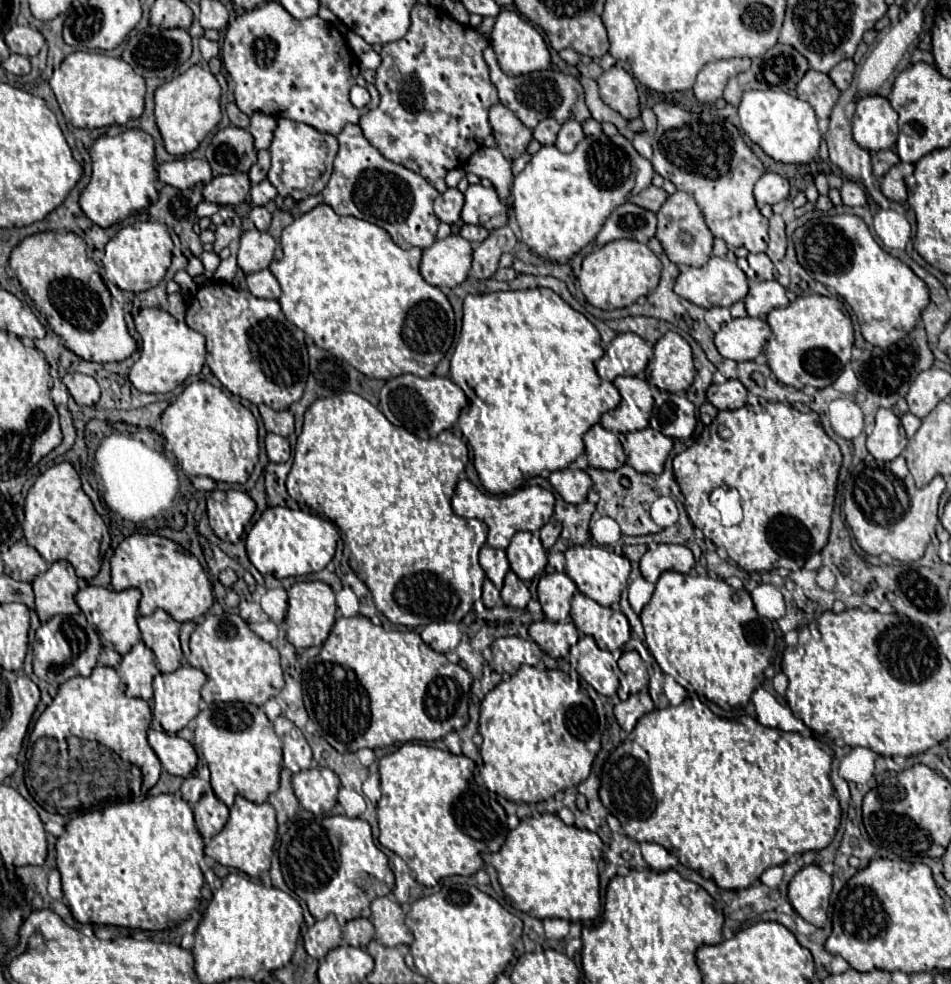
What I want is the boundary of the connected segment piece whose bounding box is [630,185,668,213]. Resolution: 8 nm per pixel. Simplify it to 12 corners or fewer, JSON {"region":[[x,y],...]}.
{"region":[[658,187],[632,195],[634,205],[656,213],[666,201],[666,191]]}

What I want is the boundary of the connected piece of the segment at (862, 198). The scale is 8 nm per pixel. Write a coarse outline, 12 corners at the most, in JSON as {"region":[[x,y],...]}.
{"region":[[844,181],[840,193],[848,207],[866,205],[858,183]]}

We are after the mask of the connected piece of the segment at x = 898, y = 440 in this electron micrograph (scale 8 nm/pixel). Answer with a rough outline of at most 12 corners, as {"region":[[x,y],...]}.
{"region":[[878,409],[866,447],[876,461],[902,453],[900,419],[892,409]]}

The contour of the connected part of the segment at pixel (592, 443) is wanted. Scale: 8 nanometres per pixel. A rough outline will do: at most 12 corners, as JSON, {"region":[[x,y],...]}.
{"region":[[592,425],[584,435],[590,467],[614,471],[626,463],[618,435]]}

